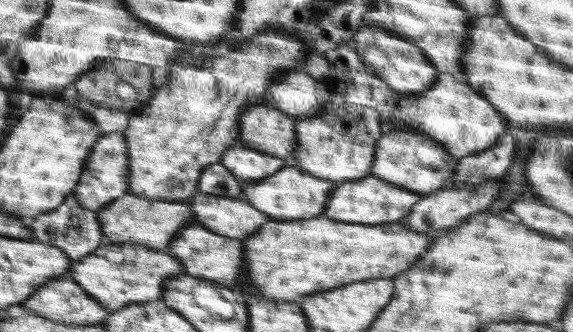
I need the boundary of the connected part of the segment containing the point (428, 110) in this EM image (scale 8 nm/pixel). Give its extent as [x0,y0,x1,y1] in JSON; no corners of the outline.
[389,73,510,159]

